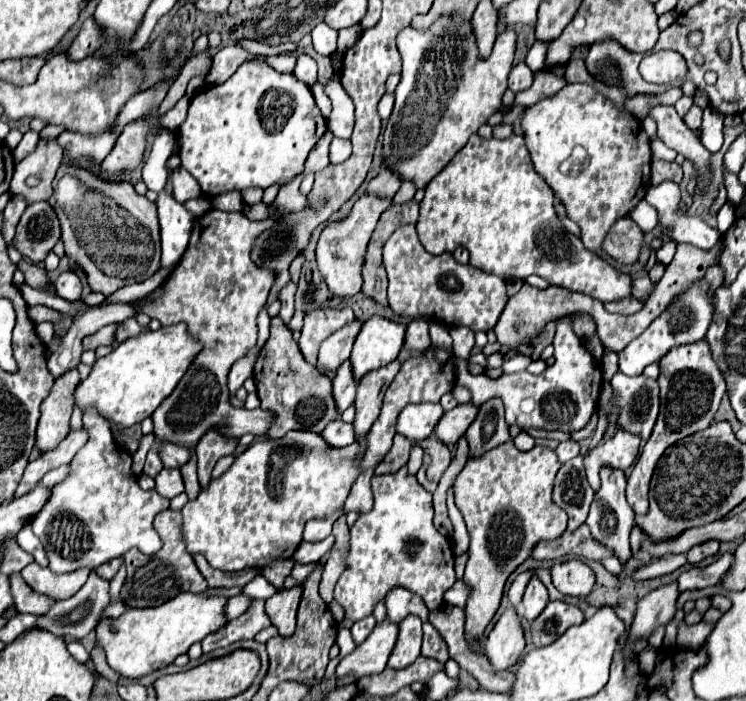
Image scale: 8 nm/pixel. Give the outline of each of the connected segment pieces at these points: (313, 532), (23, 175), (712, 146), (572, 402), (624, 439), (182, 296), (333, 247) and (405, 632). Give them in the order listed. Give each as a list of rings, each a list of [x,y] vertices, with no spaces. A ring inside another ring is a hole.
[[[340,514],[332,516],[332,518],[320,518],[320,520],[312,520],[306,524],[306,530],[304,530],[304,540],[310,540],[310,542],[318,542],[318,540],[324,540],[326,536],[330,536],[330,528],[332,528],[332,522],[338,518]]]
[[[40,140],[38,148],[28,154],[20,164],[14,168],[14,178],[10,184],[12,194],[22,194],[28,204],[44,202],[52,196],[52,182],[56,178],[56,172],[62,164],[62,150],[56,144],[56,140]],[[36,176],[36,186],[26,186],[26,178]]]
[[[708,106],[704,110],[704,122],[702,122],[701,128],[701,142],[708,151],[716,152],[716,150],[720,150],[724,141],[723,128],[724,115],[716,114],[716,110],[712,110]]]
[[[564,316],[558,320],[558,330],[554,336],[554,358],[556,362],[542,372],[540,376],[532,376],[528,372],[502,374],[498,379],[490,379],[484,374],[474,375],[468,372],[468,360],[454,358],[454,374],[456,384],[464,386],[472,394],[472,402],[476,406],[488,398],[500,396],[506,408],[506,422],[518,428],[540,428],[540,430],[562,430],[576,432],[584,428],[592,416],[592,410],[600,396],[602,374],[596,360],[584,352],[582,340],[572,332],[570,320]]]
[[[618,430],[618,434],[608,440],[606,444],[598,444],[584,456],[584,466],[586,466],[586,476],[588,482],[598,490],[600,478],[598,470],[602,464],[610,464],[620,470],[628,470],[634,466],[638,458],[638,448],[640,448],[640,436],[632,434],[628,430]]]
[[[208,210],[194,220],[190,244],[170,276],[136,304],[138,314],[158,318],[162,326],[186,322],[188,334],[204,346],[168,400],[152,414],[154,430],[174,430],[174,444],[178,446],[196,446],[200,436],[210,428],[220,428],[226,436],[236,438],[248,432],[264,436],[276,420],[272,410],[232,408],[227,377],[232,364],[254,348],[256,316],[276,282],[274,270],[260,268],[250,258],[252,246],[264,230],[274,228],[284,216],[286,214],[278,214],[254,222],[244,212]]]
[[[362,196],[350,210],[350,214],[344,220],[336,220],[326,224],[326,228],[322,230],[318,244],[316,244],[316,262],[318,262],[318,270],[322,274],[322,278],[326,280],[330,292],[334,296],[354,296],[360,292],[362,286],[362,266],[364,266],[364,256],[366,256],[366,246],[368,240],[374,232],[374,226],[380,218],[380,214],[390,206],[390,200],[380,200],[376,196]],[[366,202],[368,210],[366,214],[358,212],[358,204]]]
[[[414,614],[398,624],[398,642],[390,654],[388,668],[406,668],[420,656],[422,646],[422,620]]]

